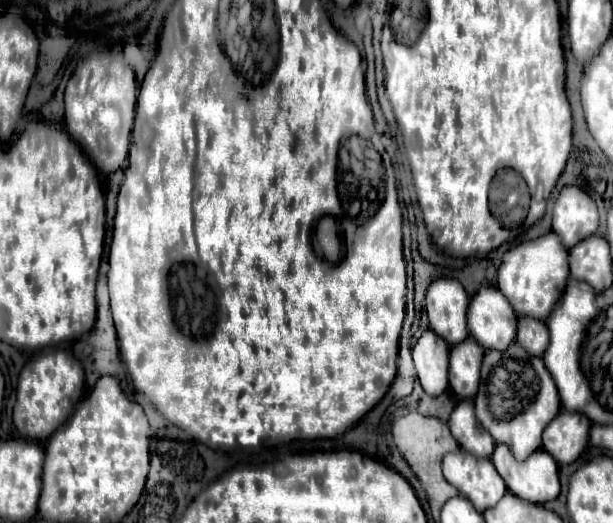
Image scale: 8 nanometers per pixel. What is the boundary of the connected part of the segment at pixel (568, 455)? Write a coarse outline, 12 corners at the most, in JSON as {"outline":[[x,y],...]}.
{"outline":[[561,411],[543,431],[559,465],[579,459],[591,421]]}

